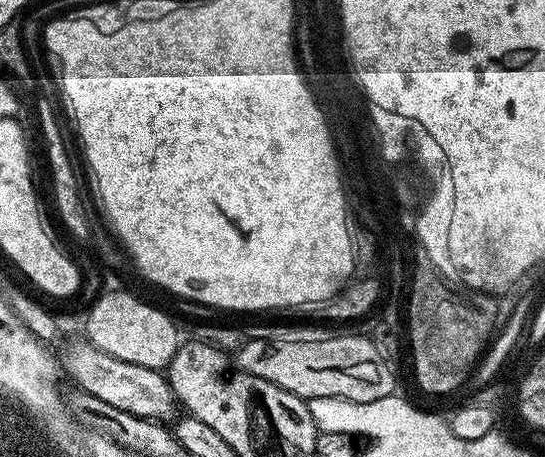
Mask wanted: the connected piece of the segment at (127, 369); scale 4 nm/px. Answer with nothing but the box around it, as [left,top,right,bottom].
[63,340,177,420]

